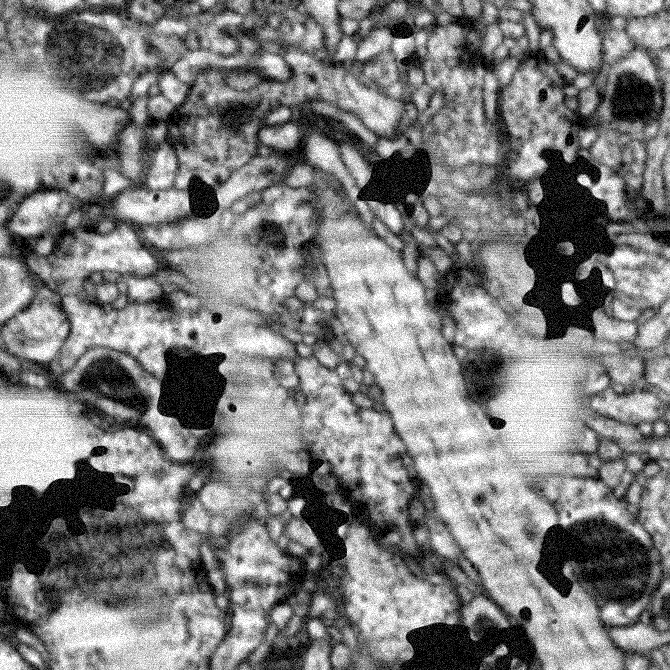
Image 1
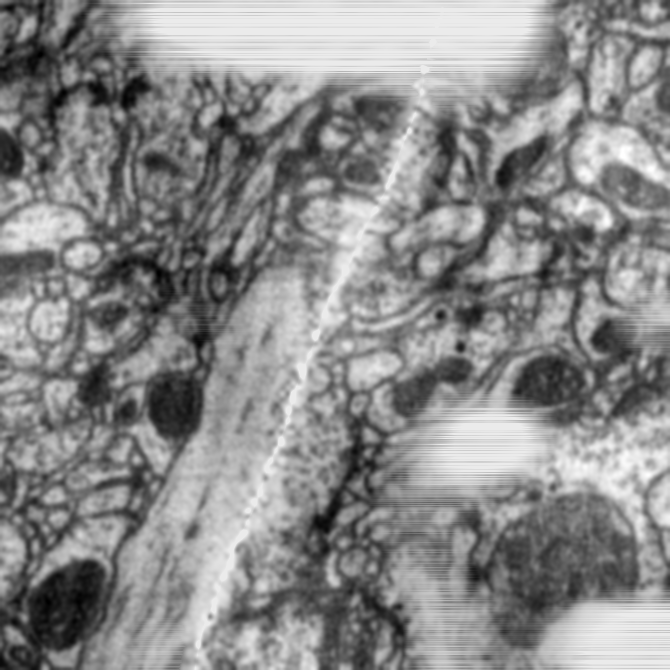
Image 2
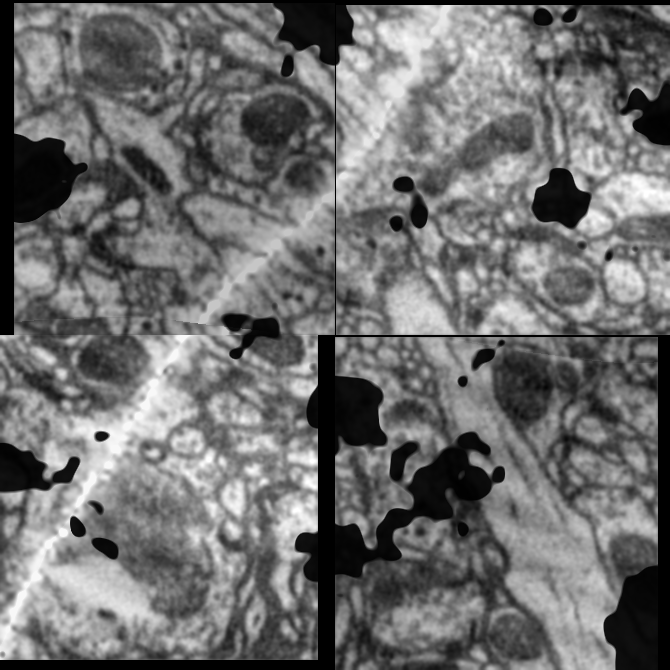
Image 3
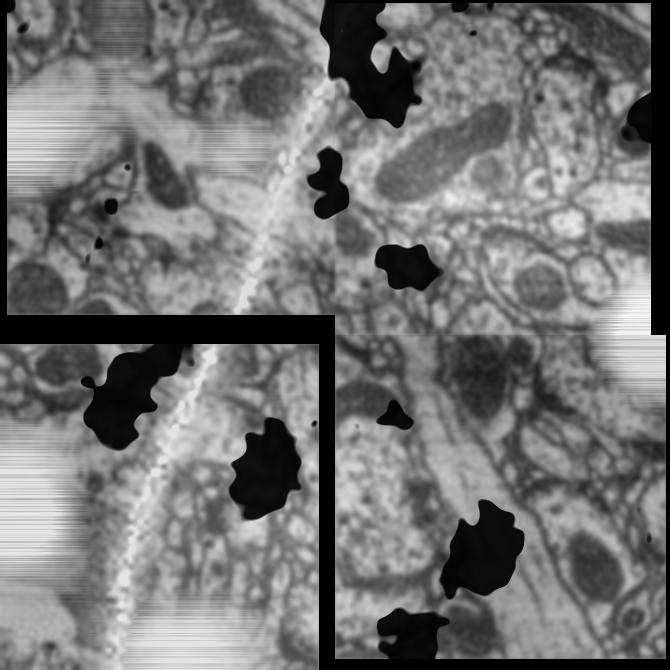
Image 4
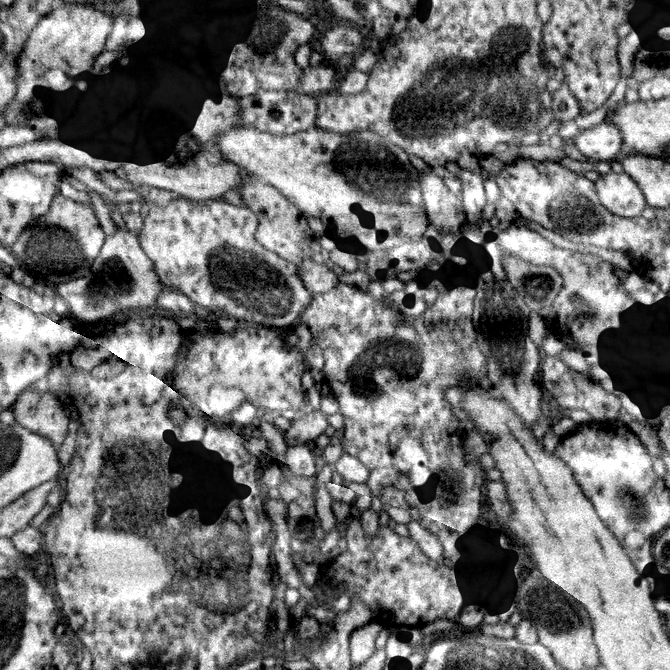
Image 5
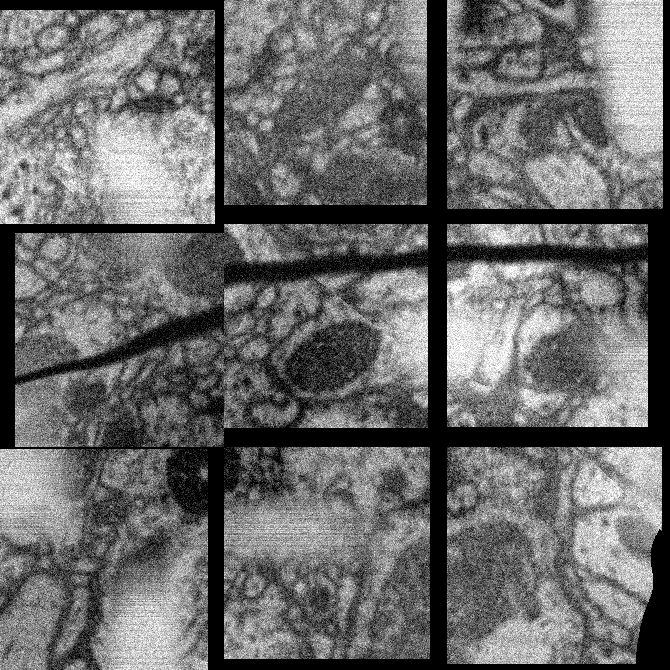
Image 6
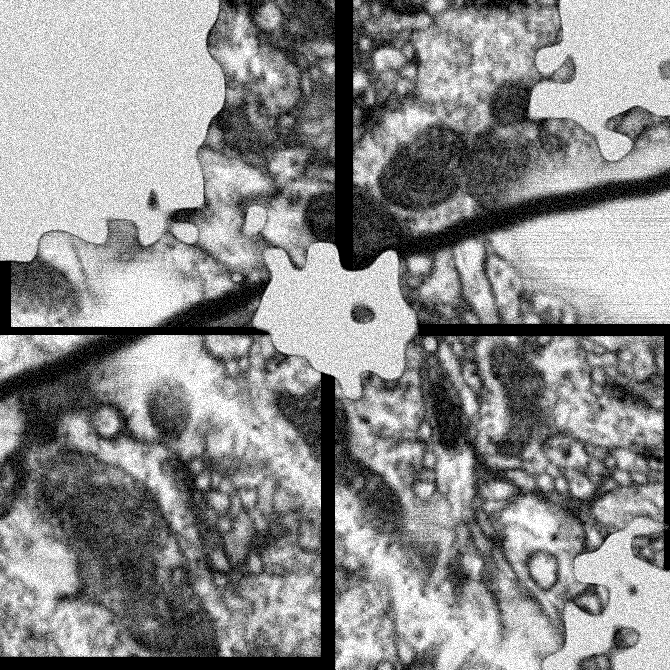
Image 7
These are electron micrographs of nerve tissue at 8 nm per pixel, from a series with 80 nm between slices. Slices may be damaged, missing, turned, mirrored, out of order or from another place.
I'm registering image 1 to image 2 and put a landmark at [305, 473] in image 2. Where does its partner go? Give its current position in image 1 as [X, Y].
[350, 439]

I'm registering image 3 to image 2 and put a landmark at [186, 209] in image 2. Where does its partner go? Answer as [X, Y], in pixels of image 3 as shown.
[482, 186]

